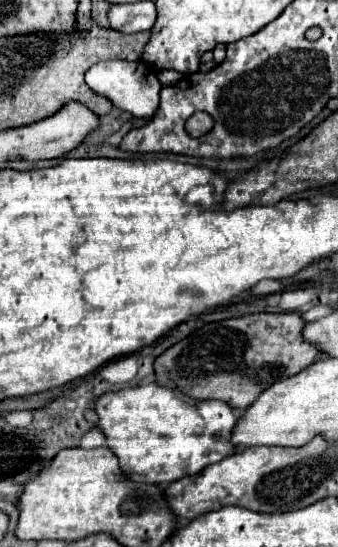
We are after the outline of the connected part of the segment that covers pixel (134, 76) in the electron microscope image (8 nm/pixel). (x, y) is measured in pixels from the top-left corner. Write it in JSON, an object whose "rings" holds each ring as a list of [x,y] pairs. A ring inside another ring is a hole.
{"rings":[[[104,60],[94,64],[86,72],[86,84],[100,96],[108,98],[116,108],[130,112],[136,118],[150,118],[160,102],[162,84],[158,82],[156,70],[146,62],[126,62],[126,60]]]}

